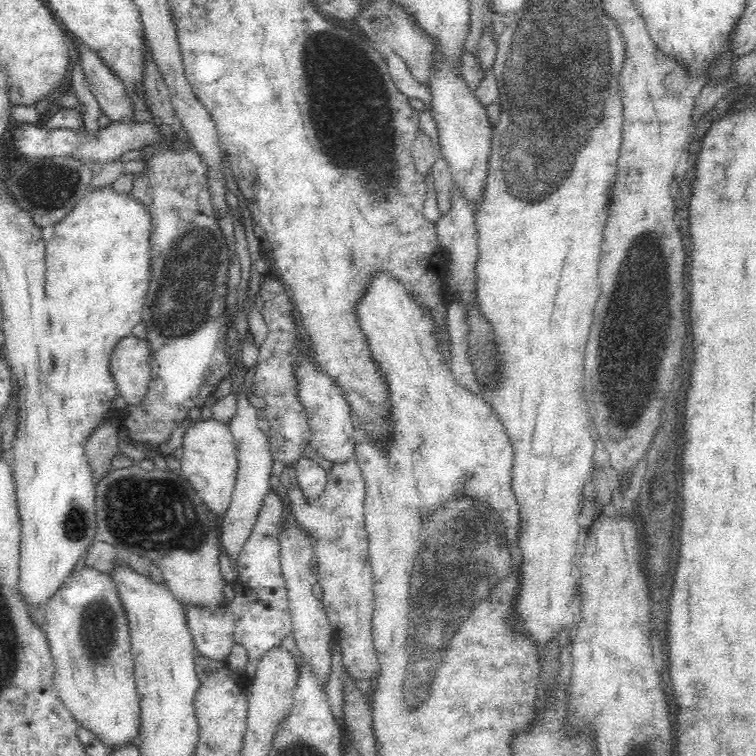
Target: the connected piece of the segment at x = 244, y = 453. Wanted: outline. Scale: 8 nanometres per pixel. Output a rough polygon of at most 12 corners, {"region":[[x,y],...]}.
{"region":[[237,391],[228,424],[238,470],[219,528],[236,564],[271,491],[273,456],[261,412]]}

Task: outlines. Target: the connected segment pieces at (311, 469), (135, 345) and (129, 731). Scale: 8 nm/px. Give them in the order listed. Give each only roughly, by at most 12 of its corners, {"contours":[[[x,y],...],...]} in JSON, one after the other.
{"contours":[[[300,458],[295,472],[306,502],[318,499],[327,472],[318,460]],[[123,339],[110,372],[128,406],[140,404],[152,376],[147,339]],[[72,572],[46,610],[53,687],[110,752],[141,724],[110,573]]]}

